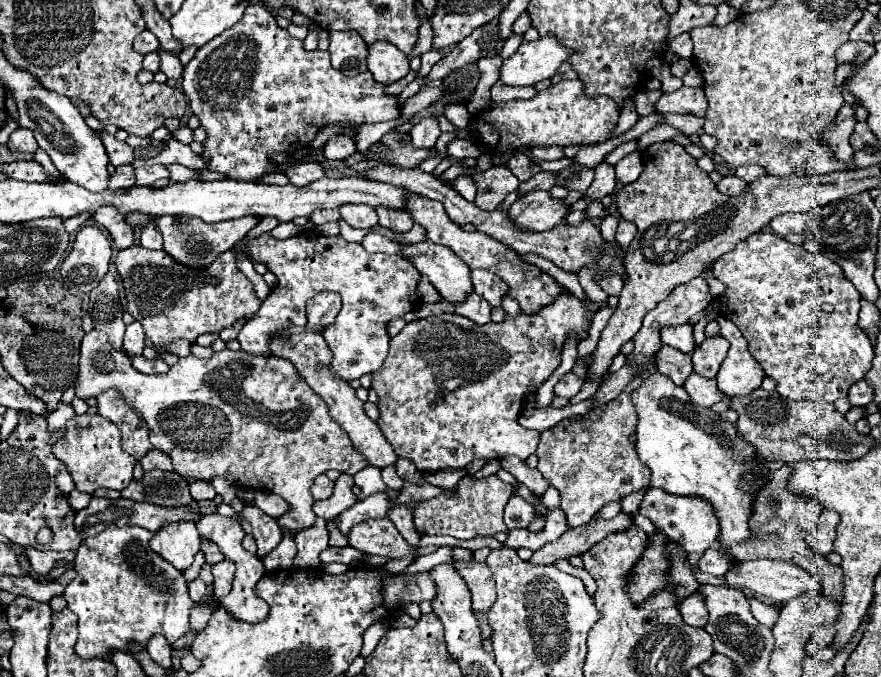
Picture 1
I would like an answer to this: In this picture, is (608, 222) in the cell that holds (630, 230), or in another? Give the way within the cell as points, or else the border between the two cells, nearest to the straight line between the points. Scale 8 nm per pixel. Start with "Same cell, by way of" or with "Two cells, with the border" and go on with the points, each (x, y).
Two cells, with the border (615, 242), (616, 239), (614, 239), (614, 237), (616, 235), (616, 229), (618, 229), (618, 223), (620, 223), (620, 219), (622, 219)

